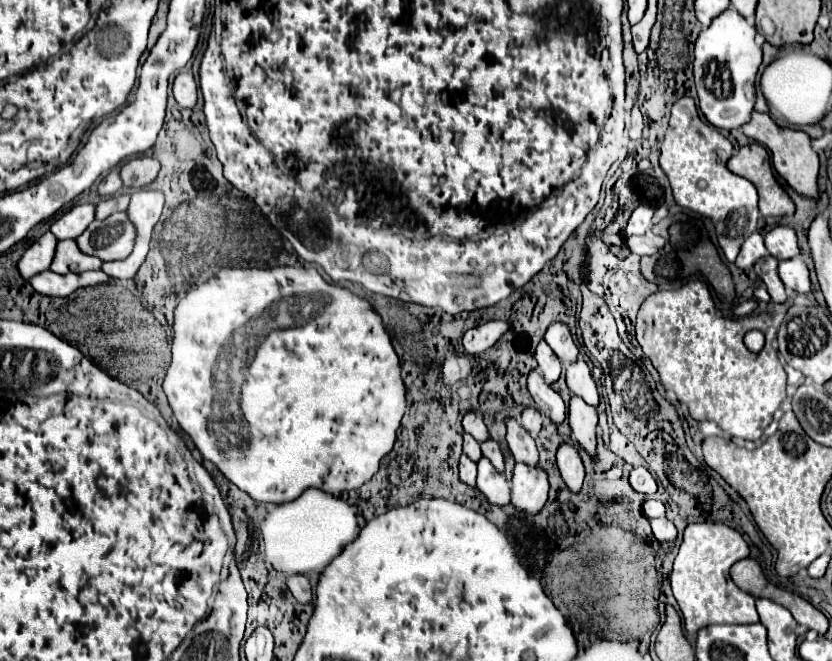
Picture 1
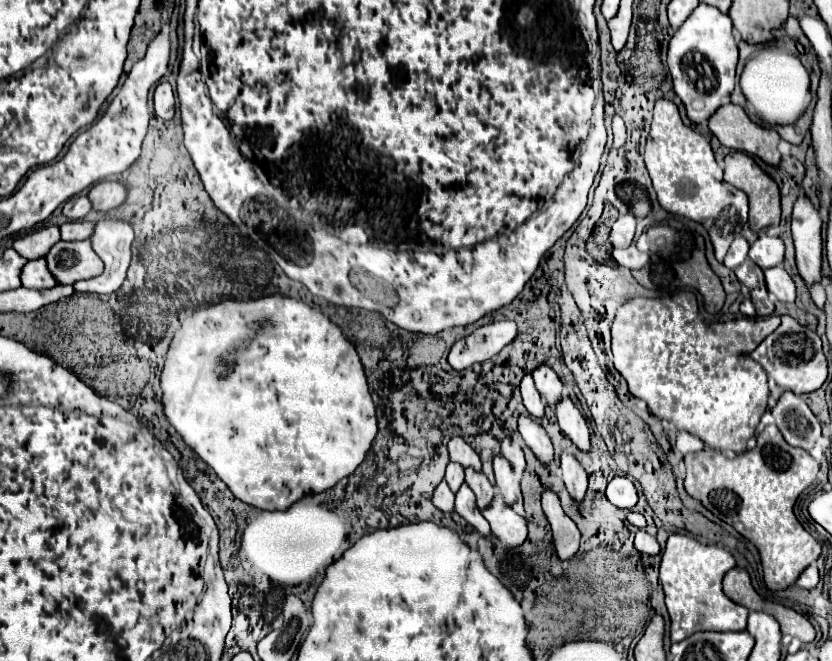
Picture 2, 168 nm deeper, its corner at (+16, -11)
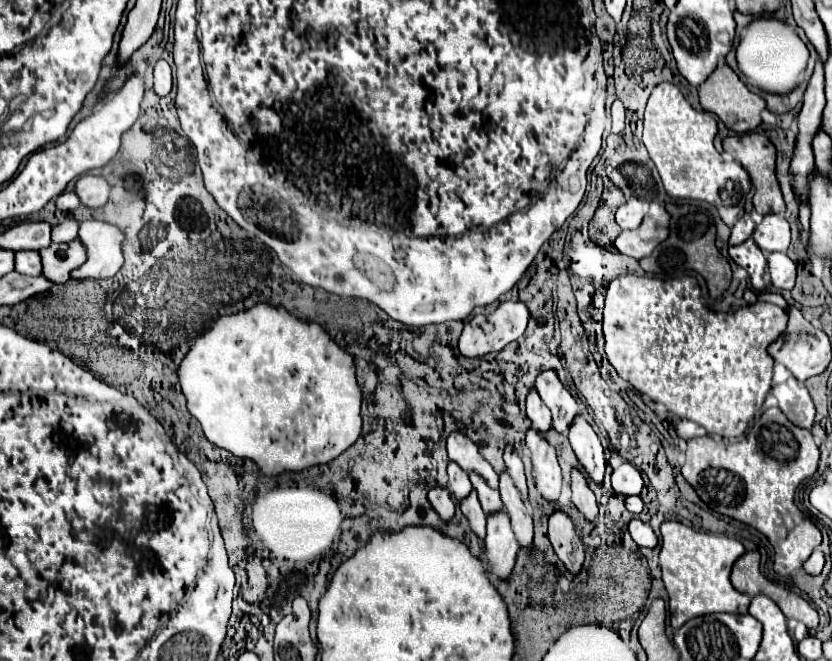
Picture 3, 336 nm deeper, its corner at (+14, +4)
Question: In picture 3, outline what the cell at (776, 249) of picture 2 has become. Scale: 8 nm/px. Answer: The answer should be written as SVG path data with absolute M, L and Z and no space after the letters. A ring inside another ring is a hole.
M766 215L760 225L756 225L754 241L764 253L786 251L790 245L790 225L784 217Z

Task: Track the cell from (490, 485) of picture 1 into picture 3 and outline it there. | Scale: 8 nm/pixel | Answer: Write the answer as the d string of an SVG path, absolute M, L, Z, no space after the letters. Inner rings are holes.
M474 491L462 501L460 509L462 509L464 517L468 519L470 529L476 533L476 537L478 537L478 539L484 539L484 535L486 535L486 515L484 515L484 511L482 511L482 507L480 507L480 501L478 501L478 497L474 495Z

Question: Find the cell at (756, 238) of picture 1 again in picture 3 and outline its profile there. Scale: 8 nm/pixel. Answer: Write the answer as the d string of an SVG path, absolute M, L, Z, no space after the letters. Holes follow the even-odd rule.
M744 213L732 227L732 235L728 239L728 245L740 245L742 241L746 241L750 235L754 233L754 221L750 217L750 213Z

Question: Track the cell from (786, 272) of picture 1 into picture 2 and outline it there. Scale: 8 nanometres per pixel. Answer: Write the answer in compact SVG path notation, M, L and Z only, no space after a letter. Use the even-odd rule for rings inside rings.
M782 266L764 270L764 276L766 276L766 288L770 294L774 294L780 302L794 302L794 298L796 298L794 282Z

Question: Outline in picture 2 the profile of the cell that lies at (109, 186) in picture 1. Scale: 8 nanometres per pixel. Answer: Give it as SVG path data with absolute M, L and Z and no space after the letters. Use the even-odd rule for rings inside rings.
M80 194L80 196L70 198L70 200L64 204L64 208L62 208L62 212L64 212L64 216L66 216L68 220L82 220L90 210L92 210L92 202L88 200L86 194Z

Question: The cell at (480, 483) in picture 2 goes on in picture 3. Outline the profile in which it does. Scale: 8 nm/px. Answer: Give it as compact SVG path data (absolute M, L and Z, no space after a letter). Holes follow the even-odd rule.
M470 473L470 481L472 481L472 485L474 485L476 493L478 493L478 501L480 501L480 505L482 505L482 509L484 509L486 515L502 511L500 493L496 489L490 489L486 485L486 481L480 475L476 475L476 473Z

